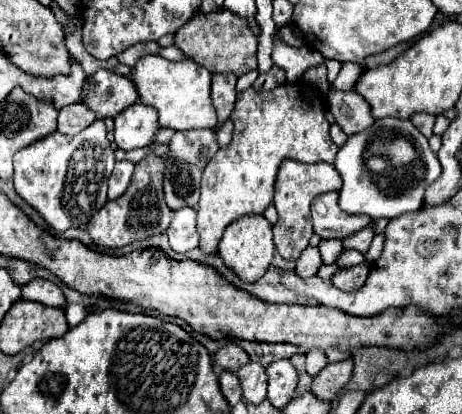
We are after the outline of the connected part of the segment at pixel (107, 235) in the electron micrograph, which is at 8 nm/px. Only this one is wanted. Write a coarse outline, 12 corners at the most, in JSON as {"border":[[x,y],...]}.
{"border":[[163,158],[135,164],[125,194],[87,226],[97,246],[121,248],[169,228]]}

